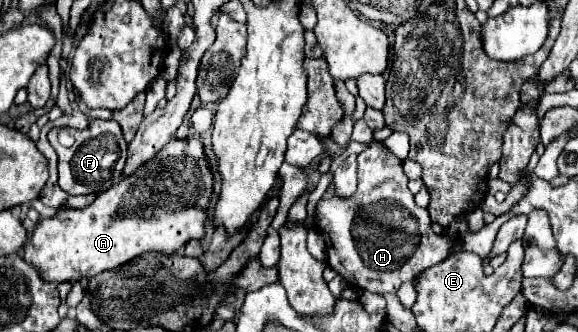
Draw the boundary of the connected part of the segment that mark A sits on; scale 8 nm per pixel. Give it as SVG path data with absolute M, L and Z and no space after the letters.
M201 138L171 140L133 176L101 192L91 206L39 220L23 246L23 260L33 264L43 282L61 284L115 270L145 252L173 254L189 240L203 238L211 192L213 174L207 166Z

